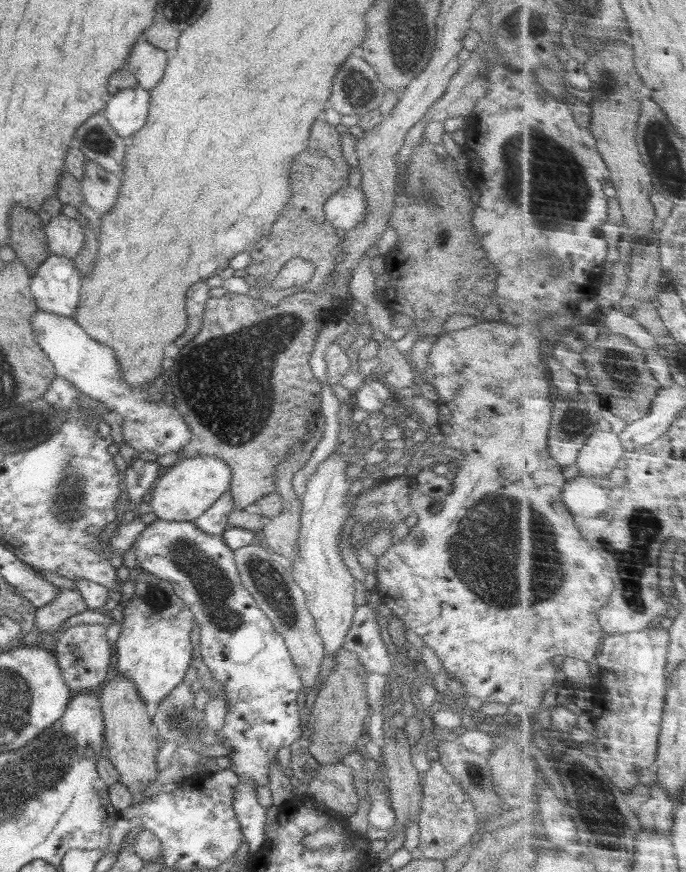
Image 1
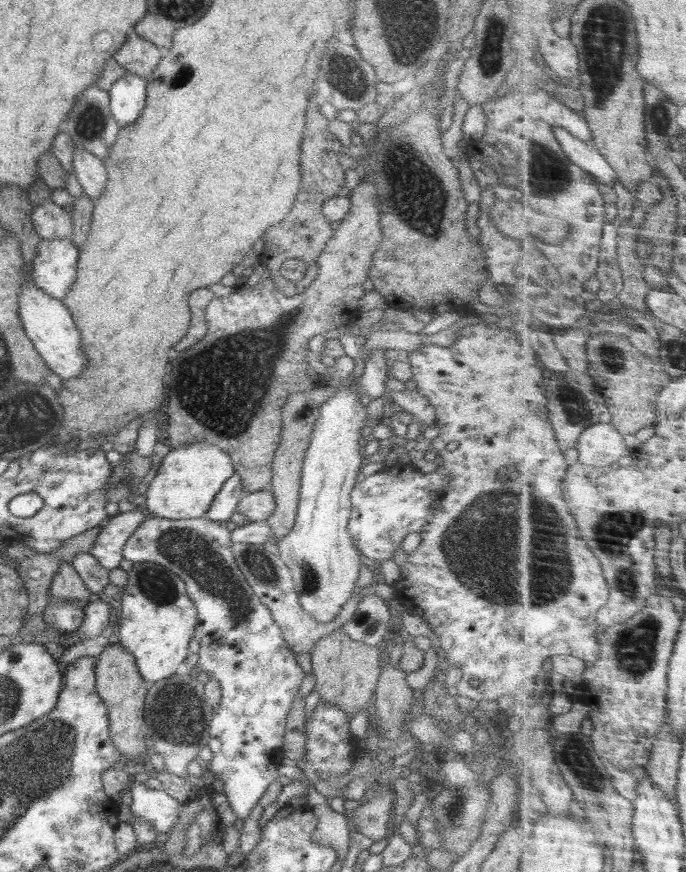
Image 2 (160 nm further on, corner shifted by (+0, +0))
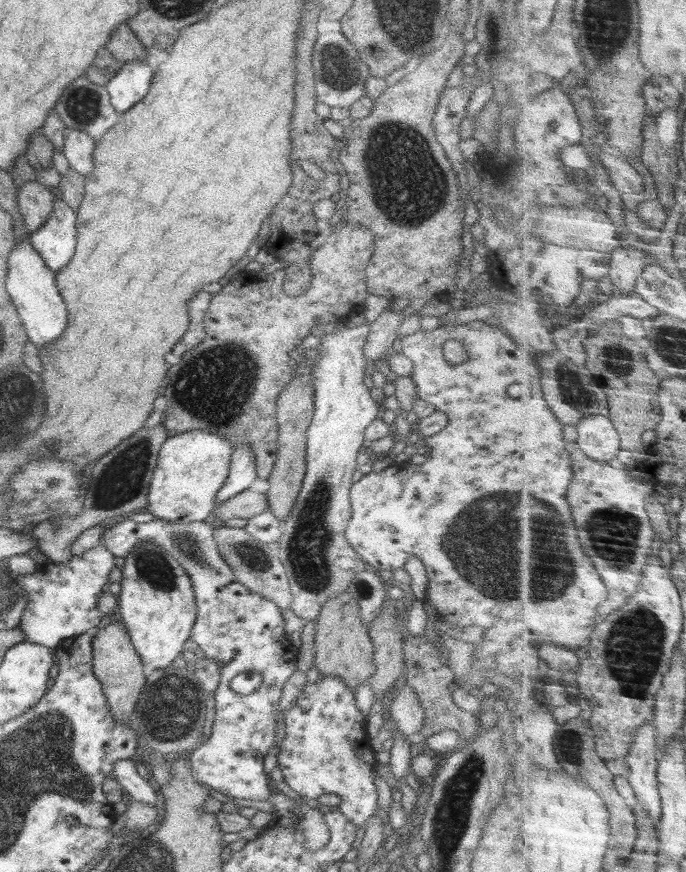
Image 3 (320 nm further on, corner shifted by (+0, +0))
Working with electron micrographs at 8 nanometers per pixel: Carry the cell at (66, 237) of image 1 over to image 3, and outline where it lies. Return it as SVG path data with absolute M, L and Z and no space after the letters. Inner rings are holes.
M28 180L18 188L18 211L27 230L36 232L50 218L56 196L37 181Z

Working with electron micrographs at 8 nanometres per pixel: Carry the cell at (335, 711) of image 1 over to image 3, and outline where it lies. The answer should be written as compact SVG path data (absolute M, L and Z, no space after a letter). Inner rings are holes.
M346 590L337 597L326 601L315 618L316 650L315 668L319 676L336 676L346 683L354 692L362 682L368 683L370 676L376 672L374 665L374 648L369 632L362 624L358 601Z

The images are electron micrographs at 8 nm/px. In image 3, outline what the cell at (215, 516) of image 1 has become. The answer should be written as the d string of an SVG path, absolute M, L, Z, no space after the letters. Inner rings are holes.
M246 442L234 447L234 452L231 454L229 475L216 495L216 506L236 494L240 494L243 490L252 488L257 481L255 458L251 447Z

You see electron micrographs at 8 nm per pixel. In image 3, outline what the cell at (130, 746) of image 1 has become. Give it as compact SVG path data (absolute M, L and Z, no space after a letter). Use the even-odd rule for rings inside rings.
M114 616L110 623L101 630L92 632L91 644L93 649L93 672L96 679L101 682L106 696L110 713L119 723L128 723L134 716L134 708L138 704L138 698L142 687L147 681L143 672L143 663L135 652L125 626Z

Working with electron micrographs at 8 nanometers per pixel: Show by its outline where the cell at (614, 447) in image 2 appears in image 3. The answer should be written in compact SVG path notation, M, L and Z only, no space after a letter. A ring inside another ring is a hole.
M588 415L576 426L578 445L594 460L608 462L625 449L616 421L611 416Z

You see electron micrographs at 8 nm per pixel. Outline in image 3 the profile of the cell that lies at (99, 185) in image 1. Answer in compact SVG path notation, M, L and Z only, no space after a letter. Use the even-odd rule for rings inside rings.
M66 127L63 156L69 166L78 172L82 178L94 174L95 143L86 131Z

